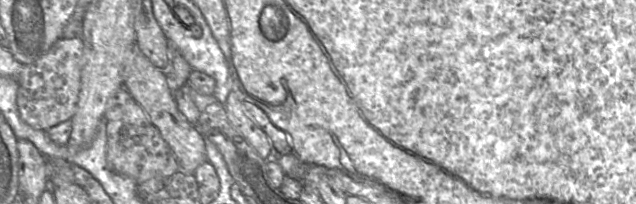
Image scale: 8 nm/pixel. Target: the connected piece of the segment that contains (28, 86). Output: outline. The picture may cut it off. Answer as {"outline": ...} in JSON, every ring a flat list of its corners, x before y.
{"outline":[[81,37,60,38,41,58,31,65,23,65,18,78,17,109,20,118,34,129,47,131,70,120,76,112,82,68,83,41]]}

